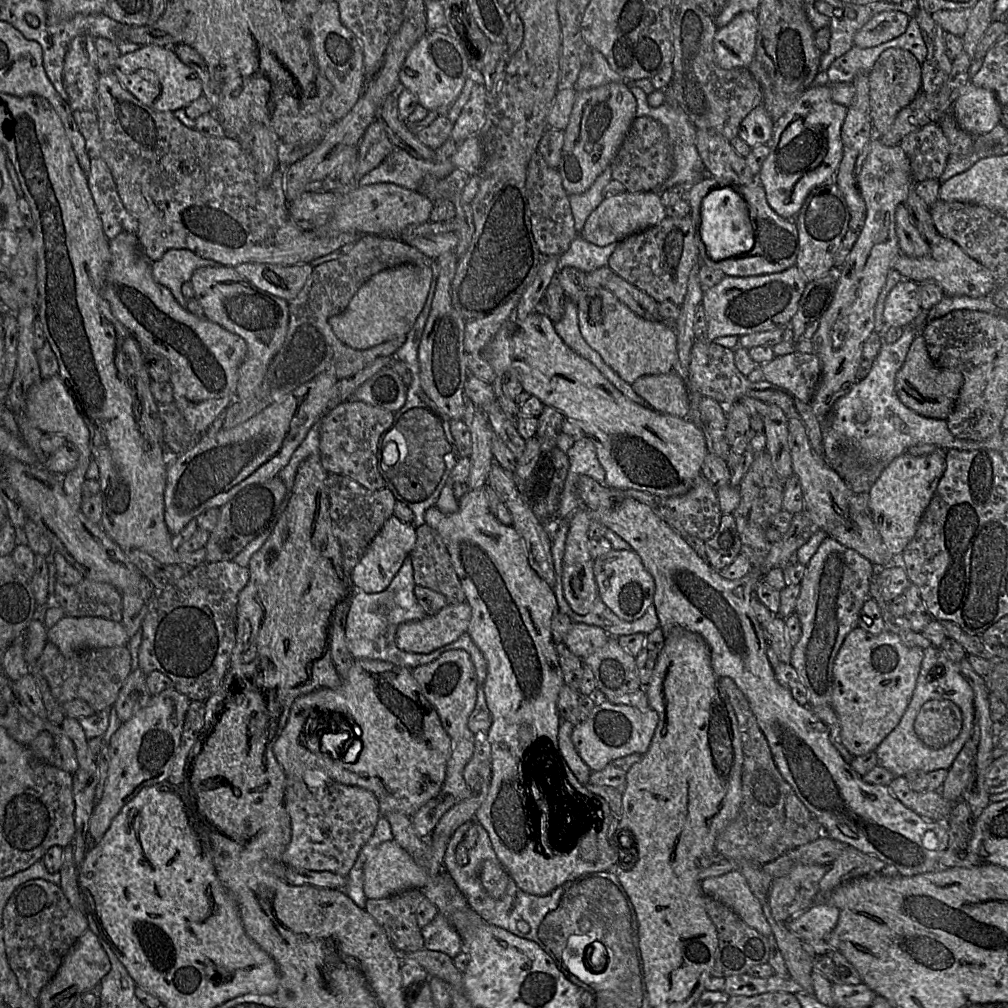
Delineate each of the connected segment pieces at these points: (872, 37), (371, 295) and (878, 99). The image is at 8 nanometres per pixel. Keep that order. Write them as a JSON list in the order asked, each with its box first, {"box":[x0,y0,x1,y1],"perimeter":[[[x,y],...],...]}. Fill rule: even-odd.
[{"box":[855,11,911,48],"perimeter":[[[886,11],[872,17],[857,32],[855,46],[872,48],[901,36],[911,18],[900,11]]]},{"box":[329,264,432,350],"perimeter":[[[403,264],[385,269],[369,278],[347,308],[330,317],[329,324],[339,340],[359,350],[407,334],[426,303],[432,282],[428,265]]]},{"box":[869,48,922,135],"perimeter":[[[890,48],[883,51],[870,70],[869,106],[876,135],[885,133],[898,113],[922,92],[922,63],[909,51]]]}]

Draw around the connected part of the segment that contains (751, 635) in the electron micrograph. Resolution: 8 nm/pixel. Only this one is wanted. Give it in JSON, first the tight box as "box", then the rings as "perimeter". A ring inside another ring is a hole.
{"box":[563,498,949,876],"perimeter":[[[625,498],[619,504],[607,510],[594,510],[581,505],[567,519],[567,534],[563,557],[563,594],[572,610],[580,617],[585,617],[591,609],[597,607],[585,604],[583,600],[596,600],[598,594],[594,575],[594,560],[589,552],[589,525],[598,521],[615,532],[636,552],[645,569],[651,574],[655,583],[652,608],[659,619],[659,628],[667,636],[674,626],[681,626],[703,637],[711,651],[711,665],[717,676],[730,678],[744,693],[749,706],[756,717],[759,727],[765,735],[778,770],[791,786],[797,797],[810,813],[823,825],[824,835],[853,847],[860,852],[877,857],[893,866],[901,876],[914,876],[939,869],[940,858],[947,850],[949,840],[949,823],[925,819],[904,806],[896,799],[888,786],[866,783],[840,755],[830,741],[827,725],[822,722],[809,706],[801,706],[791,692],[776,679],[769,662],[768,645],[761,624],[756,620],[751,608],[751,599],[763,576],[775,568],[784,568],[795,561],[798,549],[806,544],[812,536],[820,531],[813,516],[806,511],[793,515],[788,531],[770,551],[760,569],[750,571],[738,580],[726,580],[718,571],[704,561],[688,544],[685,537],[660,519],[646,504],[633,498]],[[933,833],[938,840],[936,849],[929,849],[924,844],[925,835]]]}

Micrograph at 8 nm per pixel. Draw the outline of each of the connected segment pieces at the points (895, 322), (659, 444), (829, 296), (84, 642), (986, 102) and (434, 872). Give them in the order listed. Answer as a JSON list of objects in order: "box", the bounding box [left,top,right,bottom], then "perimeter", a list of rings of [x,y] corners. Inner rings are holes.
[{"box":[883,280,922,328],"perimeter":[[[903,280],[889,292],[883,309],[887,327],[905,328],[922,313],[920,285],[913,281]]]},{"box":[483,312,708,497],"perimeter":[[[532,312],[517,323],[501,324],[483,350],[483,356],[498,376],[507,371],[516,374],[524,392],[539,398],[545,406],[558,409],[566,419],[581,426],[585,436],[595,444],[598,460],[605,470],[604,484],[613,489],[633,489],[662,497],[687,493],[701,474],[708,454],[701,429],[687,418],[664,414],[629,399],[596,366],[573,351],[557,334],[554,325],[540,312]]]},{"box":[788,269,838,346],"perimeter":[[[834,269],[832,273],[829,273],[819,279],[809,281],[806,284],[803,294],[799,300],[797,311],[788,325],[788,327],[794,332],[795,346],[799,340],[802,340],[802,334],[807,326],[813,322],[820,322],[821,318],[830,307],[836,292],[837,278],[838,273],[835,273]]]},{"box":[47,616,130,654],"perimeter":[[[65,616],[47,630],[47,638],[62,654],[70,654],[86,648],[127,646],[130,636],[119,622],[102,617]]]},{"box":[952,84,1001,135],"perimeter":[[[969,84],[956,100],[952,113],[959,127],[980,135],[1001,124],[1001,106],[991,90]]]},{"box":[363,837,449,899],"perimeter":[[[449,837],[428,839],[430,846],[430,865],[427,868],[420,867],[413,858],[401,848],[393,839],[381,843],[371,855],[366,859],[363,866],[364,881],[363,890],[367,899],[387,898],[405,890],[417,889],[422,890],[428,883],[430,877],[437,877],[443,871],[443,861],[445,852],[449,843]]]}]

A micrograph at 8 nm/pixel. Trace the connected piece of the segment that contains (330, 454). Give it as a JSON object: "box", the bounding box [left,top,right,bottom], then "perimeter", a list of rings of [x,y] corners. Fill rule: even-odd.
{"box":[319,400,394,490],"perimeter":[[[346,400],[332,408],[322,419],[319,428],[319,451],[322,466],[329,472],[347,476],[369,490],[386,488],[384,478],[380,472],[380,465],[385,459],[379,451],[379,443],[384,441],[385,434],[393,425],[394,413],[371,406],[357,400]]]}

